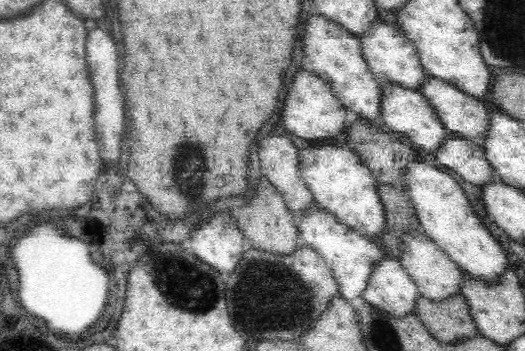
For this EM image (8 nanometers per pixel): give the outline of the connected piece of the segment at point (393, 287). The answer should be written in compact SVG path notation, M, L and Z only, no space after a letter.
M384 253L372 266L361 297L395 318L412 314L419 290L400 260Z

